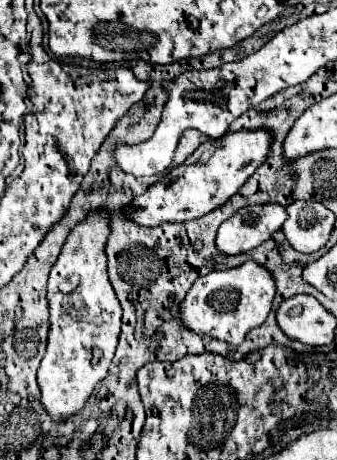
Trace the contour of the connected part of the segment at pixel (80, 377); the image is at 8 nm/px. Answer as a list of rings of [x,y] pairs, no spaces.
[[[93,212],[93,216],[87,216],[83,222],[79,222],[71,234],[67,236],[67,242],[61,248],[61,254],[51,268],[49,284],[47,284],[47,300],[49,300],[49,340],[47,340],[47,352],[41,360],[37,382],[41,388],[41,404],[49,412],[49,416],[59,424],[71,418],[73,414],[79,414],[95,384],[107,376],[118,344],[122,308],[120,306],[113,286],[107,278],[107,256],[103,252],[109,228],[107,228],[107,214],[105,212]]]

